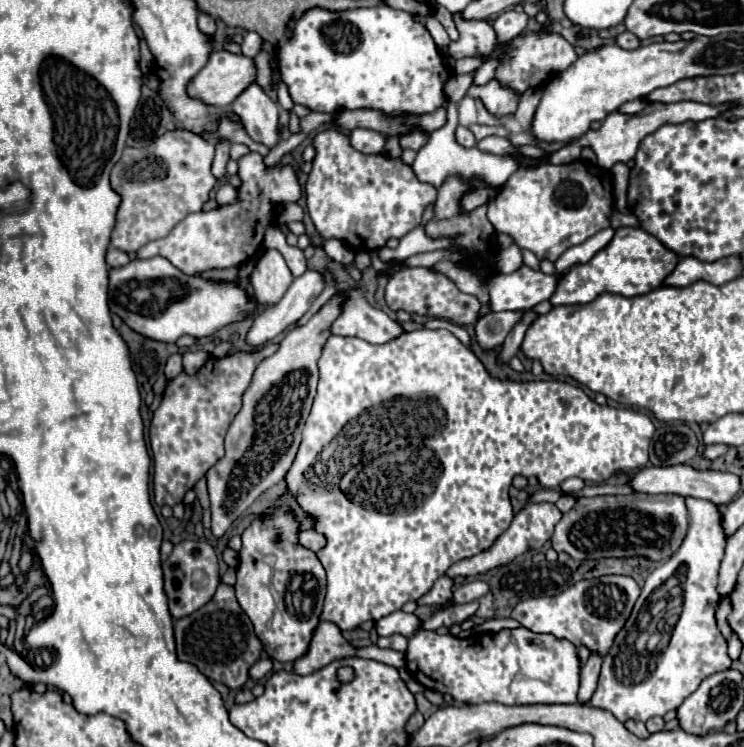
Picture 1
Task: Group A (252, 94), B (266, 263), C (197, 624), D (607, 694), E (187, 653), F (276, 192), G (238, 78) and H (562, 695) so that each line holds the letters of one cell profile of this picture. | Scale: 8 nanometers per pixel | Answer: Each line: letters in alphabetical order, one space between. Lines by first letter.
A
B
C E
D
F
G
H

